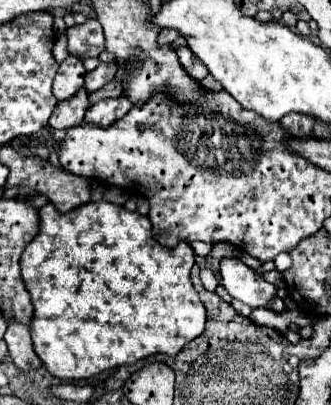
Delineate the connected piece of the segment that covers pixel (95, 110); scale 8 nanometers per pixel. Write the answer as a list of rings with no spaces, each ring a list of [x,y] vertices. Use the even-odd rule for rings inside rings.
[[[125,97],[105,99],[105,101],[99,101],[87,109],[85,121],[99,123],[101,127],[107,127],[107,125],[119,121],[121,117],[125,117],[131,107],[133,107],[133,103],[129,103],[129,99],[125,99]]]

